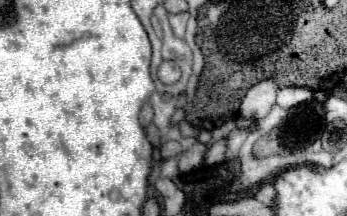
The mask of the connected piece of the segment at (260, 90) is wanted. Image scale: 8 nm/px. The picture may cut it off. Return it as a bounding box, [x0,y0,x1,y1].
[240,80,278,120]

